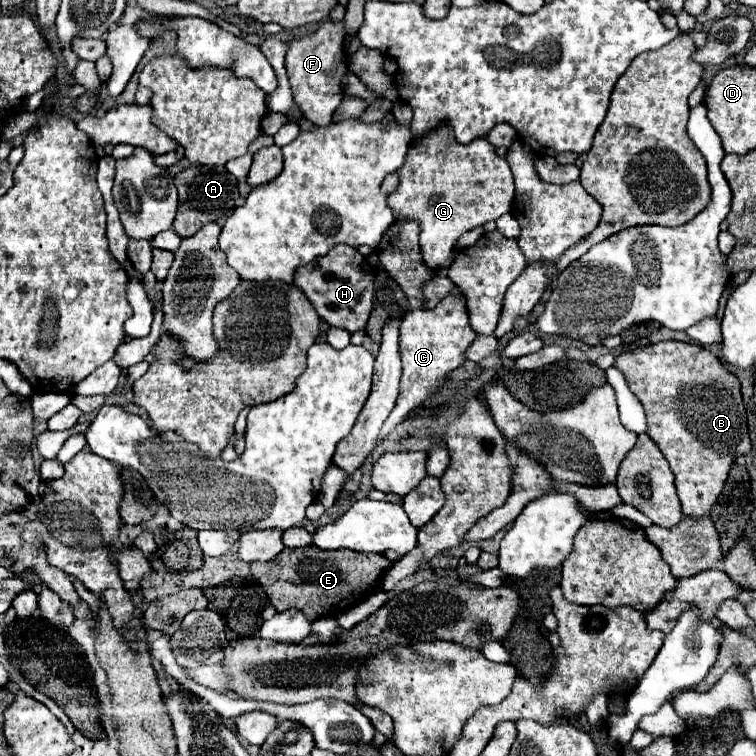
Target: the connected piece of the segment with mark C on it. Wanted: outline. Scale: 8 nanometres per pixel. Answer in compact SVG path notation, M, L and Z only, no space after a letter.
M448 296L436 308L418 308L406 314L400 324L400 354L402 354L402 378L400 396L388 420L382 426L382 436L386 436L406 414L418 408L426 398L430 398L444 382L446 376L464 364L464 350L476 332L468 326L468 310L464 296Z

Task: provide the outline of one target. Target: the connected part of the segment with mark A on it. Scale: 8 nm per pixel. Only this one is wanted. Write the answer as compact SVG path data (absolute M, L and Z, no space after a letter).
M192 166L192 168L182 170L174 178L174 182L176 182L178 194L180 194L178 214L174 220L174 232L182 238L194 236L208 222L226 220L240 202L238 180L236 180L236 176L228 174L228 170L224 166Z

